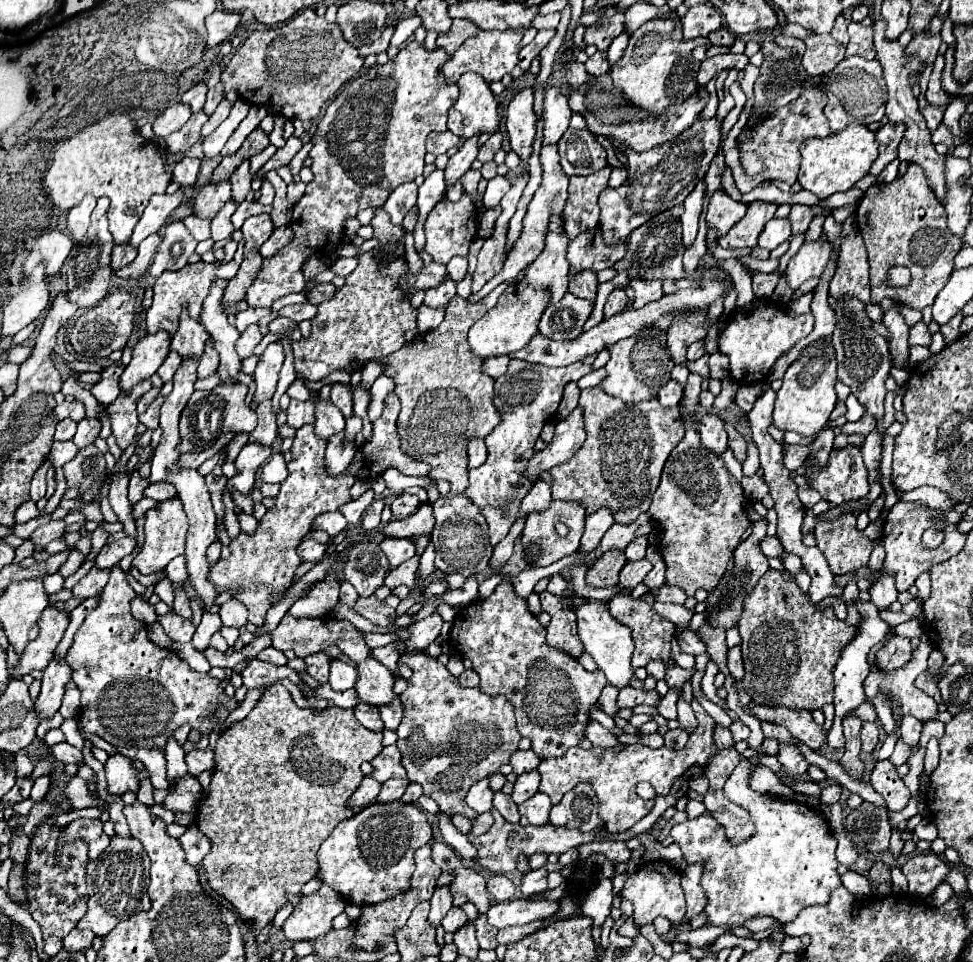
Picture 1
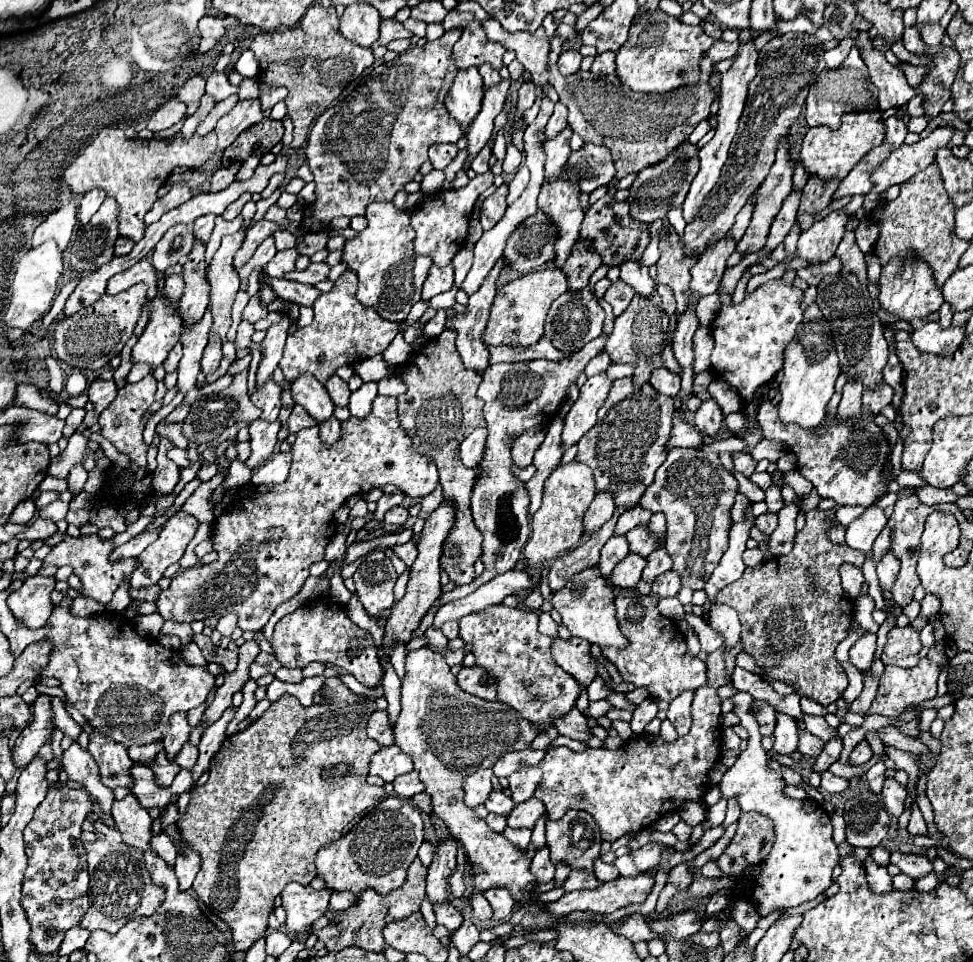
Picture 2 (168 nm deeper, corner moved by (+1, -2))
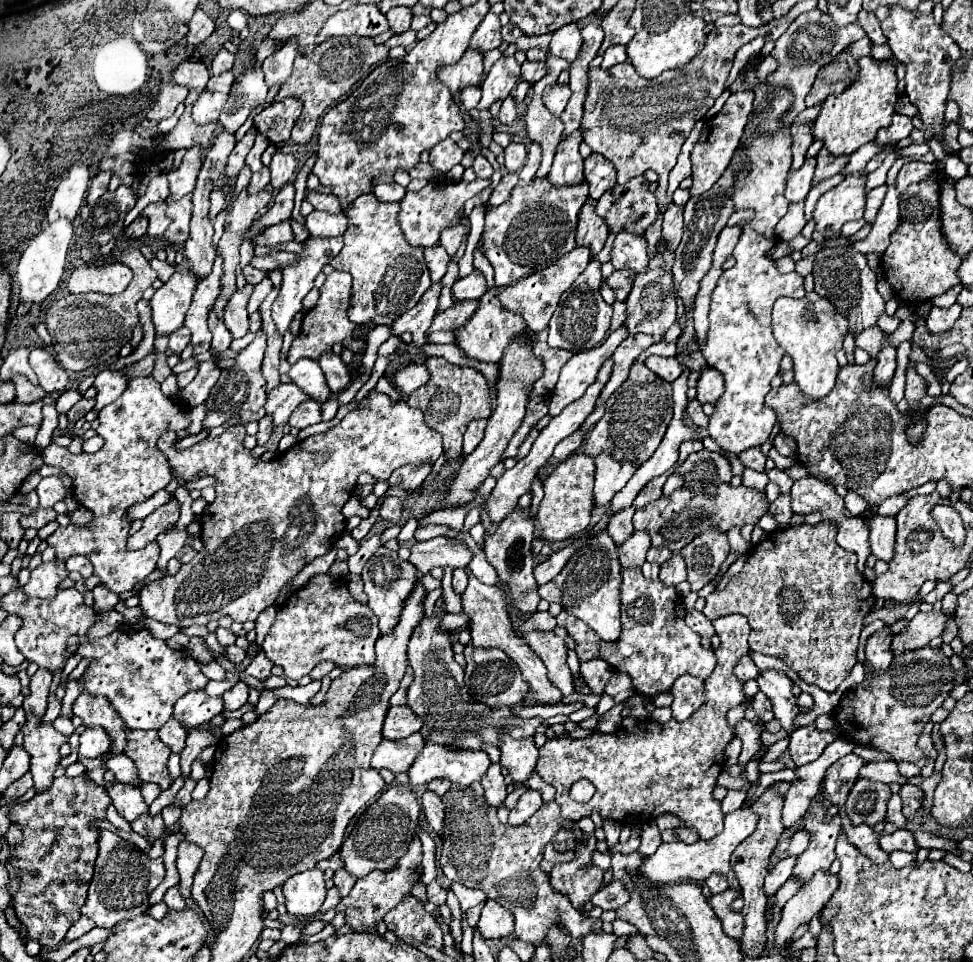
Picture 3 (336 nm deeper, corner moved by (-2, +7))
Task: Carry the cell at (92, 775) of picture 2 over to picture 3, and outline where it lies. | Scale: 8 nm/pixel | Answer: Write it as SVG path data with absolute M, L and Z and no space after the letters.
M87 728L81 734L79 744L79 758L97 758L111 750L111 736L105 732L105 728Z

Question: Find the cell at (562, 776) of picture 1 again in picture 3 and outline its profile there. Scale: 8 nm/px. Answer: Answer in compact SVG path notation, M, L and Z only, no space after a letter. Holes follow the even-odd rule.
M731 614L731 616L713 620L713 626L715 626L717 636L721 638L721 644L715 650L717 666L711 672L711 676L705 680L705 702L701 704L697 712L689 716L689 720L683 720L683 722L669 720L663 724L655 720L645 720L645 722L637 722L631 728L619 728L613 734L595 732L593 736L581 738L581 740L573 740L567 736L549 738L545 746L539 748L539 760L537 760L535 770L547 784L557 788L555 802L561 806L563 818L581 820L589 816L591 810L599 810L601 816L607 820L613 818L615 822L621 822L621 824L637 824L637 822L651 822L657 816L669 812L677 816L687 828L695 830L701 840L711 840L719 832L723 832L721 802L713 798L713 788L717 786L717 776L721 774L723 764L725 764L725 746L735 738L733 730L727 724L727 712L745 700L743 682L733 674L733 666L735 666L735 660L739 660L739 656L749 652L749 644L747 644L749 624L747 620L743 620L743 616ZM581 778L593 782L593 786L597 788L593 800L589 800L587 804L579 804L567 798L573 782Z

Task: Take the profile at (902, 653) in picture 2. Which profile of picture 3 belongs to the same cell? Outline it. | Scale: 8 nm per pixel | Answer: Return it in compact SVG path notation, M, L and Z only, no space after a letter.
M943 610L939 612L929 612L929 614L923 614L919 612L911 622L909 622L909 628L899 632L895 638L893 638L893 652L895 656L907 652L907 650L913 650L913 648L923 648L927 646L935 636L941 636L943 630L945 630L945 624L949 620L949 616L953 614L947 614Z

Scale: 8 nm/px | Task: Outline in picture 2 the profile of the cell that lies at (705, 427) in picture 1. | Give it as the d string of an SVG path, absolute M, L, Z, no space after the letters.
M708 399L702 403L702 407L696 411L696 427L706 437L716 437L722 427L724 413L716 405L714 399Z

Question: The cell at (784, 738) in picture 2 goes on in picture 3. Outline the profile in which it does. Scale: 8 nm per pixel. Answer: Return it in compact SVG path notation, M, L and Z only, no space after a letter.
M765 670L765 672L759 672L757 684L759 684L759 690L771 700L775 718L781 722L781 726L787 732L791 732L793 718L799 714L795 706L797 700L791 694L791 688L793 688L791 678L781 670Z

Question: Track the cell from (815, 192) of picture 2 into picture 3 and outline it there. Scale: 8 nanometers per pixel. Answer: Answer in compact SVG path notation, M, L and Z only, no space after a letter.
M821 148L817 154L817 168L815 168L815 178L813 184L819 184L825 178L831 178L833 174L839 174L847 166L849 158L847 156L831 156L827 148Z

